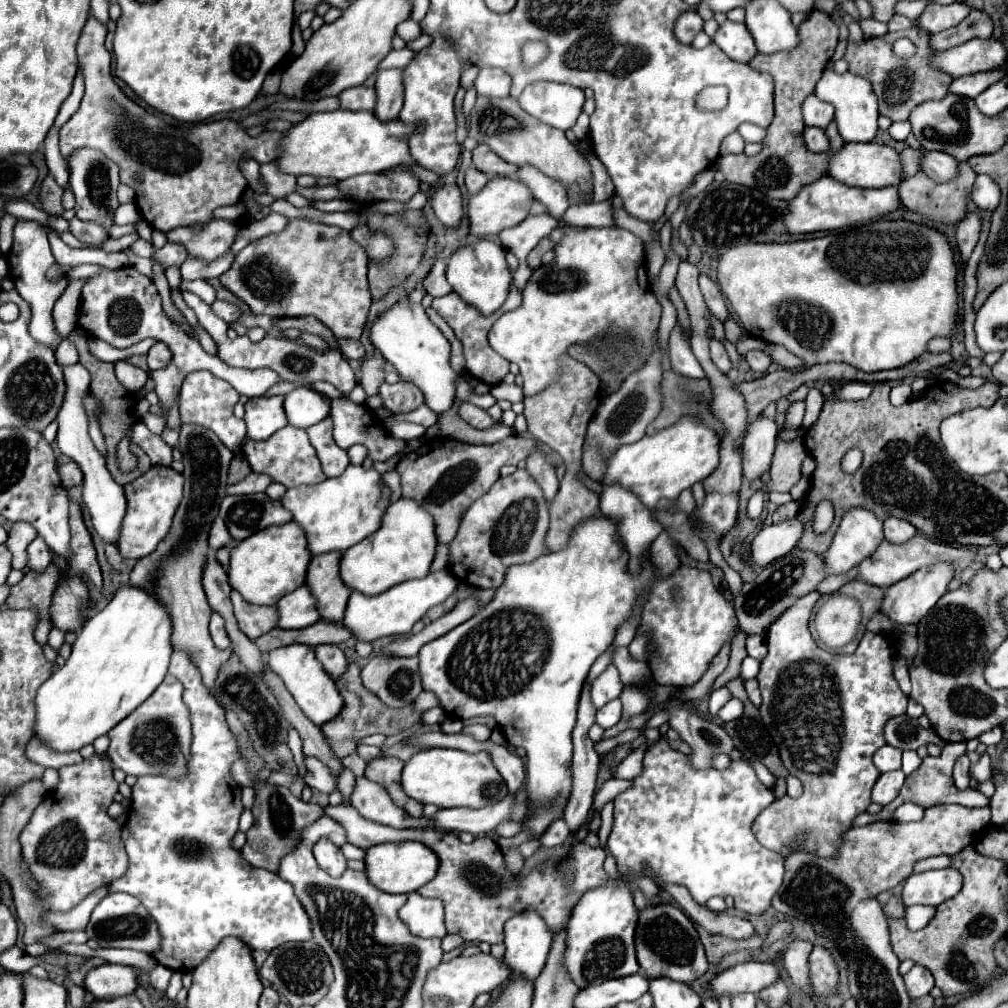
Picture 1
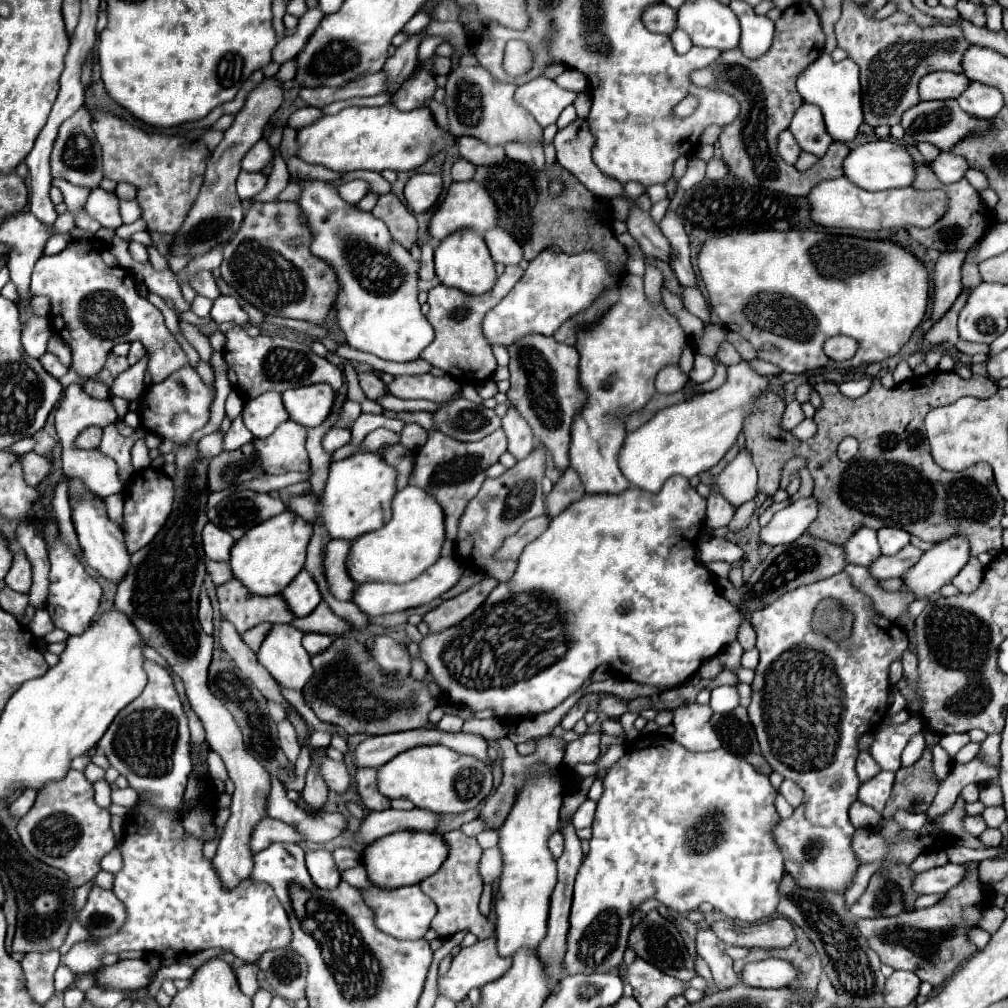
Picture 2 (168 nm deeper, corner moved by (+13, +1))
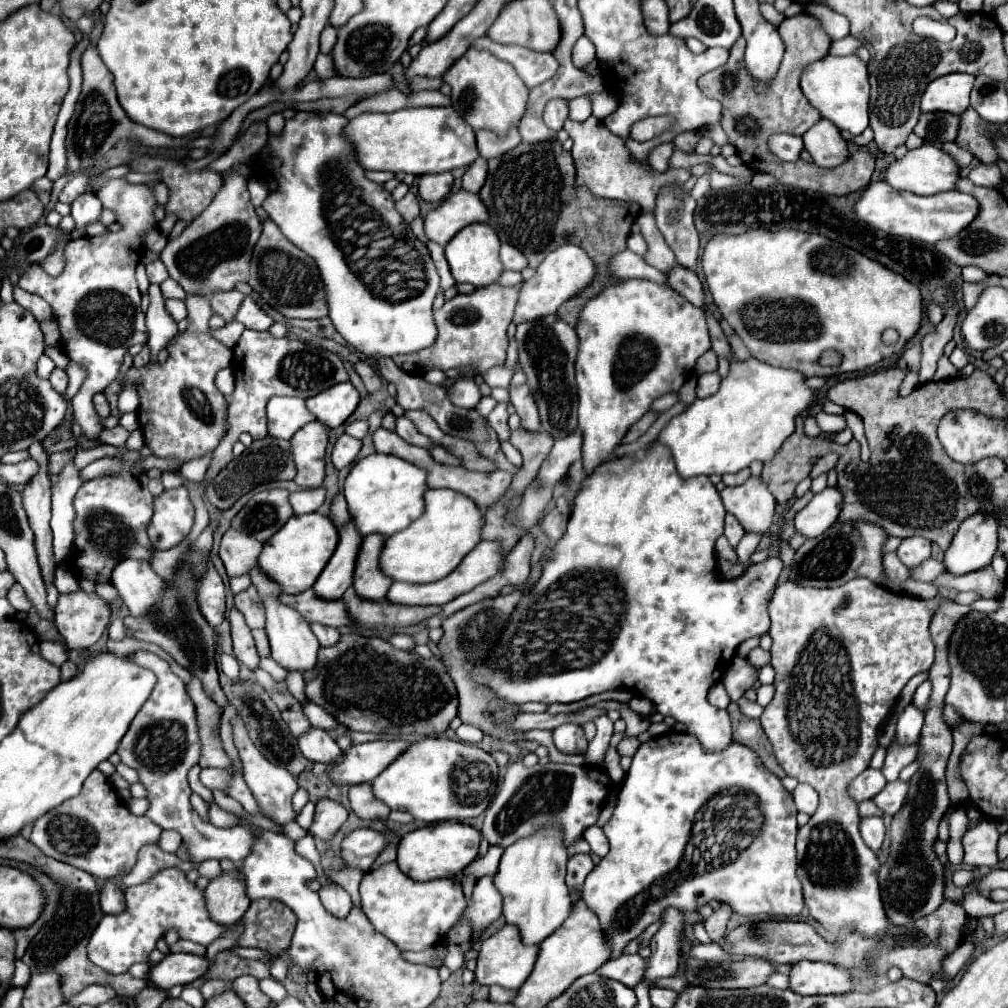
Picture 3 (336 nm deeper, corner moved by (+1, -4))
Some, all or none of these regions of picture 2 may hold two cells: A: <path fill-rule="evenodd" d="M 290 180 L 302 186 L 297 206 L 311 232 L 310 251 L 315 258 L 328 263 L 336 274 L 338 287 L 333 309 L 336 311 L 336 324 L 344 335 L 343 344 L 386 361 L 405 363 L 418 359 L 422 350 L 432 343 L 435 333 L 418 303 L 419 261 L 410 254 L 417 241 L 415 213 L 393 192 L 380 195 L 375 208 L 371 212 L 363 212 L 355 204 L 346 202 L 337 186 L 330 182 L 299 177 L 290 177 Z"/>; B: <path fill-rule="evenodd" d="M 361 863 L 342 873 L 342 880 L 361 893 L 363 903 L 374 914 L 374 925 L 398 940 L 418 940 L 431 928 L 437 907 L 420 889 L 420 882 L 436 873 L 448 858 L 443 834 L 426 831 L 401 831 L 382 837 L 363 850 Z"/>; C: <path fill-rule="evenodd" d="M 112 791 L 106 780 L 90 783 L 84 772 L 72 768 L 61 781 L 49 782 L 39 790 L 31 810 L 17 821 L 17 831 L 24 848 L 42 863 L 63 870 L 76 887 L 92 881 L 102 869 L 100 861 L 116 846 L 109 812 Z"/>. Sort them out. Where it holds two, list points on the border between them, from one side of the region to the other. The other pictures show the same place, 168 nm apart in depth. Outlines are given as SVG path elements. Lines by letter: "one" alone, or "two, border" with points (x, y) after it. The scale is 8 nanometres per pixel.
A: two, border (370, 213), (380, 219), (387, 227), (389, 233), (409, 251)
B: two, border (362, 862), (367, 875), (378, 885), (384, 887), (404, 884), (418, 885)
C: two, border (92, 783), (93, 799), (101, 807), (108, 810)

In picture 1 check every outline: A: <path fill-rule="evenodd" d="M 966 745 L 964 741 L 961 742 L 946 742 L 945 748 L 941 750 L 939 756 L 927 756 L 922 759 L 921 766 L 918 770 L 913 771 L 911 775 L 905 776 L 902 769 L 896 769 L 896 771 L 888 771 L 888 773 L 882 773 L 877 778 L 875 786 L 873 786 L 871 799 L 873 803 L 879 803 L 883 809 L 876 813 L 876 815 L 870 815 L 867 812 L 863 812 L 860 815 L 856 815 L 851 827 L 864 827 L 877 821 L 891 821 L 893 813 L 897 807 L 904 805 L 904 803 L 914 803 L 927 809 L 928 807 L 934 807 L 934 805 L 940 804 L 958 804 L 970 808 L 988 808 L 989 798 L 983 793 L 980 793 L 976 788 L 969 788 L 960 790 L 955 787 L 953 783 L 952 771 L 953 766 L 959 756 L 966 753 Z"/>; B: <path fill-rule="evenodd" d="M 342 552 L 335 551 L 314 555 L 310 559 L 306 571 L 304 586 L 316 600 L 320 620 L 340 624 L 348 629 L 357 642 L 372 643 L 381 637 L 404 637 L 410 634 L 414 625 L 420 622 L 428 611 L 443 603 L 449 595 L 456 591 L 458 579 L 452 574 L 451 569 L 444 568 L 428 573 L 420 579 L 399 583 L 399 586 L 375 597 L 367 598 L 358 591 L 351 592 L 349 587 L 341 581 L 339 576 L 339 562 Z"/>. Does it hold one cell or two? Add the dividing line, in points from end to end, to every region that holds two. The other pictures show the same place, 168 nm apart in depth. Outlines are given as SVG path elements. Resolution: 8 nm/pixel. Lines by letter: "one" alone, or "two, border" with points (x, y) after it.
A: two, border (906, 776), (896, 796), (883, 806)
B: two, border (351, 592), (343, 608), (340, 624)

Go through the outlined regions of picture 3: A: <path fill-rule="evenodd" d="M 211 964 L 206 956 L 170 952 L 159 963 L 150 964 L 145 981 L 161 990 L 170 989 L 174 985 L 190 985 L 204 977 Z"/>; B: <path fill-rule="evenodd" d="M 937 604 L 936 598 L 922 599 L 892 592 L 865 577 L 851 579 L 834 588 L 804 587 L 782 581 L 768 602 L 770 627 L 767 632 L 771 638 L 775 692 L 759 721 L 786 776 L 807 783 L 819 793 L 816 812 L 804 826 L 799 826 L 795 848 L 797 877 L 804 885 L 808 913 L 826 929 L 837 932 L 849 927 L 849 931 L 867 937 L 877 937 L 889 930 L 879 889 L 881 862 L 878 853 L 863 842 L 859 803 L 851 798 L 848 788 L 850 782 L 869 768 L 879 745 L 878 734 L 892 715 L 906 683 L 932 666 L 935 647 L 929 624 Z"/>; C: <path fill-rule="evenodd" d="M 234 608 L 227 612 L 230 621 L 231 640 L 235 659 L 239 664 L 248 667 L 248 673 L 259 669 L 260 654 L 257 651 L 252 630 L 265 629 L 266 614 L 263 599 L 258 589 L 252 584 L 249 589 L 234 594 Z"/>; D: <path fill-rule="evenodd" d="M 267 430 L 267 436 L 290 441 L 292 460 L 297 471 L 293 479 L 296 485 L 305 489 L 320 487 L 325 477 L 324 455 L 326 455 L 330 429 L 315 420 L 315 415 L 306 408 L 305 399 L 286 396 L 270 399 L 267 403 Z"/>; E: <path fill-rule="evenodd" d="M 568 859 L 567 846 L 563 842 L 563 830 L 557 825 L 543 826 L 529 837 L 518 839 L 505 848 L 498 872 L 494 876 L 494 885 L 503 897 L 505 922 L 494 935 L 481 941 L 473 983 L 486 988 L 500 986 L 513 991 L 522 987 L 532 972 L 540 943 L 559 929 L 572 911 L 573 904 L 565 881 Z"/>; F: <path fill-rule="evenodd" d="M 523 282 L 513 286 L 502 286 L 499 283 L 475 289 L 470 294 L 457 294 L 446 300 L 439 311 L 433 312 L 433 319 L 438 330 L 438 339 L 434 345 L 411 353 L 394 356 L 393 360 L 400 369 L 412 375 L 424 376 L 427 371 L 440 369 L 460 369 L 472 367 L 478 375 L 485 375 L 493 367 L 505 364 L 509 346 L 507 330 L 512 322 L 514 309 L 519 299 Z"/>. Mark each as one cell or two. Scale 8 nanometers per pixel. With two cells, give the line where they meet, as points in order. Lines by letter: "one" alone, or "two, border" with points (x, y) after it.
A: one
B: one
C: two, border (234, 608), (243, 616), (245, 624), (251, 630)
D: two, border (315, 420), (311, 420), (301, 426), (288, 439)
E: two, border (504, 923), (514, 926), (519, 932), (520, 939), (526, 945), (536, 944), (538, 946)
F: one

